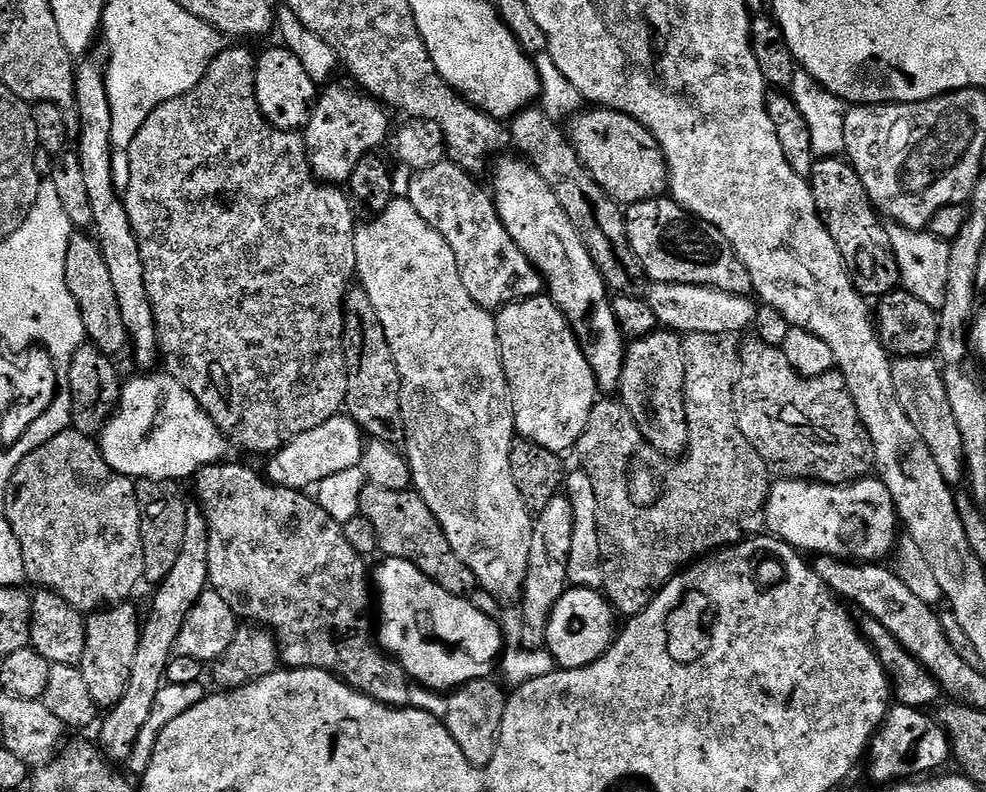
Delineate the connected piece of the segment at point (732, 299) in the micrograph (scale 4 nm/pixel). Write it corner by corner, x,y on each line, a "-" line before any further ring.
653,283
646,299
659,325
678,334
706,333
739,335
756,321
757,303
748,296
732,295
696,284

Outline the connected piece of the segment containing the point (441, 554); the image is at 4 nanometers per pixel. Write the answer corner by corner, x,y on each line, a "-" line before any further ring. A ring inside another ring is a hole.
365,483
360,495
360,515
370,518
370,523
378,534
380,552
385,557
405,560
418,566
418,570
422,570
426,578
438,582
442,590
455,596
467,597
472,594
468,592
477,591
478,585
470,566
466,566
466,562
462,562
462,558
454,554
438,518
434,518
430,506
426,506
419,492
382,490
382,486

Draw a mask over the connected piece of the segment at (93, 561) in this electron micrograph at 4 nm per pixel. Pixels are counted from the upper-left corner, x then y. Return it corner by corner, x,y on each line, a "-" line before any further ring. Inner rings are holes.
75,430
60,432
54,438
50,438
44,444
38,446
14,470
12,481
8,484
6,494
6,518
14,530
14,538
18,538
18,546
22,550
22,562
24,563
24,574
29,581
33,580
40,590
47,590
58,594
74,610
82,614
99,612
105,606
113,604
123,604
129,599
128,596
144,580
144,551
142,550
142,538
140,537
140,511
138,510
138,498
136,497
136,484
133,477
123,476
112,469
106,461
104,455
100,453
100,445
91,436

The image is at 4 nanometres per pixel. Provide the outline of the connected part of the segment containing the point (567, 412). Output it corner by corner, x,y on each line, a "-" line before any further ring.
547,295
515,300
495,313
498,346
510,386
516,431
523,439
559,454
571,453
590,422
598,389
567,319

